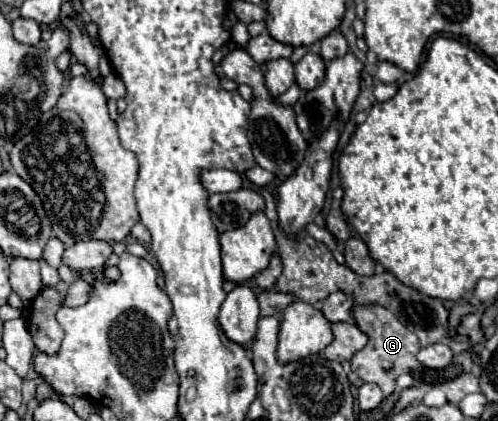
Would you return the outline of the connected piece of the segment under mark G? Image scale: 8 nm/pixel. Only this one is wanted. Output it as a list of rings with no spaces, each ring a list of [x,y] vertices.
[[[355,306],[353,316],[357,320],[357,326],[363,332],[367,332],[369,344],[351,358],[351,368],[363,382],[377,384],[383,390],[383,394],[389,396],[395,390],[395,378],[399,374],[409,372],[415,366],[419,368],[419,362],[417,362],[419,340],[387,308],[381,308],[381,306]]]

